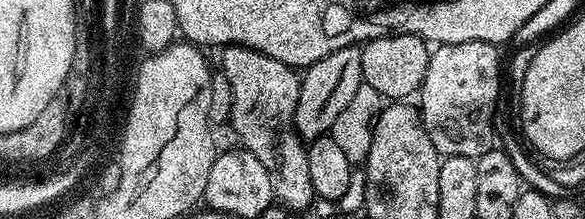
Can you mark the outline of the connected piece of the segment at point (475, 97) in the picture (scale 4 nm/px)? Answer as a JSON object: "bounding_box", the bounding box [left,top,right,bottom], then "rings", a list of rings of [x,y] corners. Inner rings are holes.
{"bounding_box":[419,41,501,160],"rings":[[[483,41],[442,43],[432,48],[427,77],[419,92],[419,110],[427,137],[431,137],[431,145],[435,145],[438,155],[477,160],[483,153],[494,150],[493,106],[501,95],[501,55],[497,51],[500,51],[498,44]]]}

